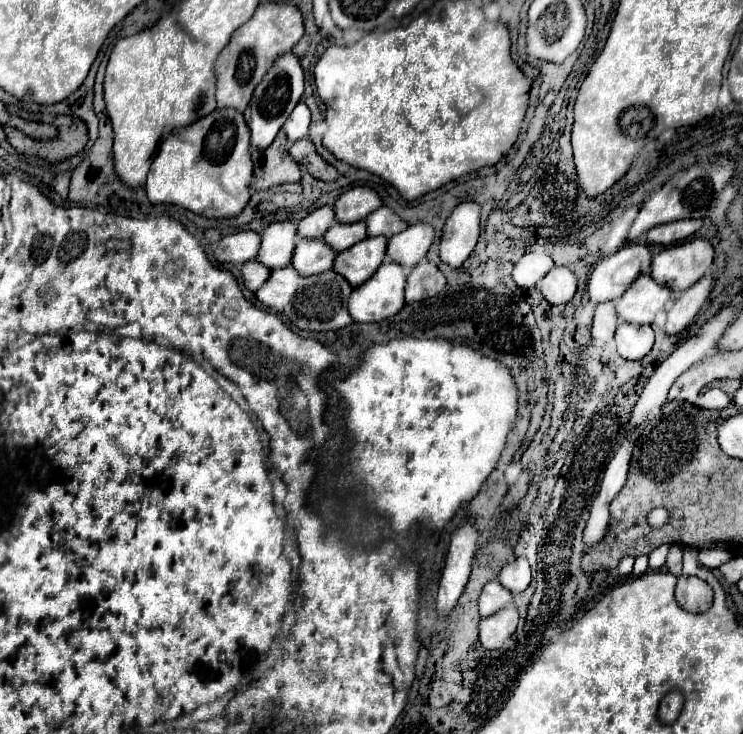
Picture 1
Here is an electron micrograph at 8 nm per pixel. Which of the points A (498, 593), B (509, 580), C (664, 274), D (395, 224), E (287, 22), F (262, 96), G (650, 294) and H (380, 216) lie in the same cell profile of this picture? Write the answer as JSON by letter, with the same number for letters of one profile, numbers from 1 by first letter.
{"A":1,"B":2,"C":3,"D":4,"E":5,"F":6,"G":7,"H":4}

